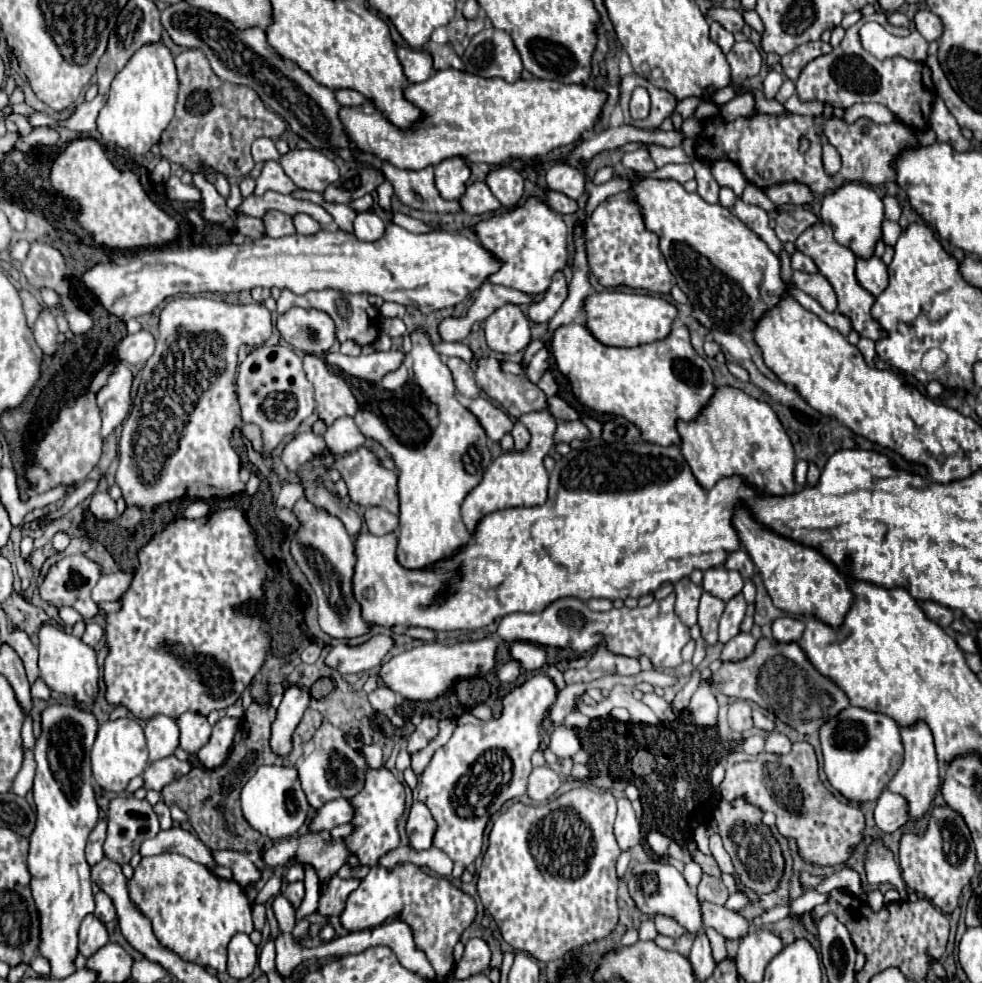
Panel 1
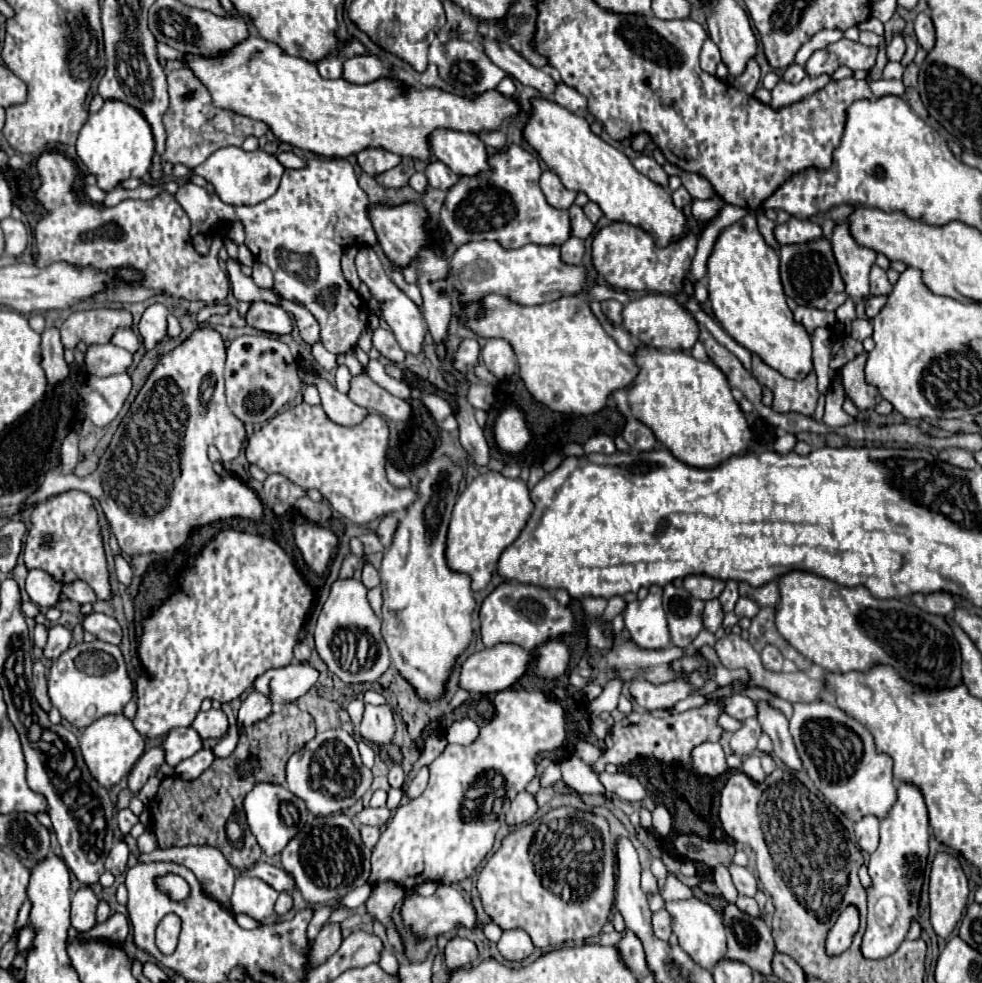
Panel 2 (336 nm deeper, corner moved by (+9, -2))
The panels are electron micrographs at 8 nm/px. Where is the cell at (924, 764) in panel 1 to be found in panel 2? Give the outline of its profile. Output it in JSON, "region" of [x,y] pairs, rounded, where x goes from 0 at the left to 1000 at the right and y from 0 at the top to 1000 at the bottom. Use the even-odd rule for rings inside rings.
{"region":[[[915,799],[915,813],[897,835],[897,856],[885,874],[887,902],[883,902],[883,943],[877,957],[877,972],[883,976],[899,976],[913,967],[913,963],[924,953],[928,937],[936,931],[936,915],[940,904],[940,892],[946,870],[946,835],[940,809],[930,799]],[[924,872],[932,872],[938,886],[938,894],[924,892]],[[934,908],[934,919],[930,917]]]}

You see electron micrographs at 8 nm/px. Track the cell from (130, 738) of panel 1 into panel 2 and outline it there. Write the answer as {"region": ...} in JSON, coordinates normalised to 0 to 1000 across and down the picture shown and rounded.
{"region":[[[107,727],[99,733],[95,733],[82,748],[80,754],[85,772],[93,784],[93,788],[109,803],[113,803],[115,799],[119,799],[135,780],[135,776],[144,770],[146,762],[148,762],[148,752],[144,750],[144,746],[135,740],[133,731],[129,731],[127,727]]]}

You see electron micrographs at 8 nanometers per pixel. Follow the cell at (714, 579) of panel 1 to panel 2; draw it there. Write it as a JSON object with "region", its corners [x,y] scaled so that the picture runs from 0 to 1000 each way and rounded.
{"region":[[[702,585],[696,589],[696,597],[710,609],[722,611],[730,609],[732,603],[736,601],[738,593],[734,589],[726,589],[722,585]]]}

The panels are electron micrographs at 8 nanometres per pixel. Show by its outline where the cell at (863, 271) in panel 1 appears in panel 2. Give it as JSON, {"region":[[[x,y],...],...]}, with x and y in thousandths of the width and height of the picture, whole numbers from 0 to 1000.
{"region":[[[889,270],[889,274],[887,274],[887,300],[905,300],[907,294],[909,292],[903,284],[903,278],[897,272]]]}

